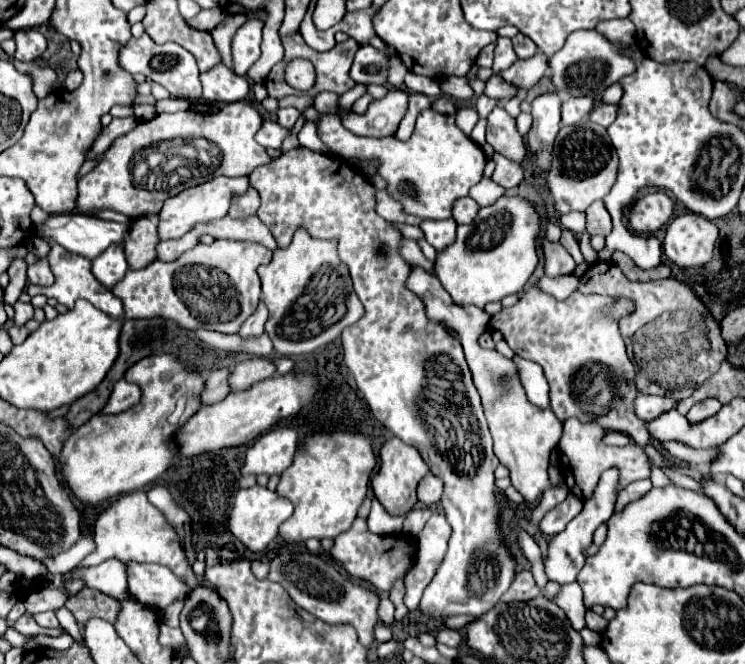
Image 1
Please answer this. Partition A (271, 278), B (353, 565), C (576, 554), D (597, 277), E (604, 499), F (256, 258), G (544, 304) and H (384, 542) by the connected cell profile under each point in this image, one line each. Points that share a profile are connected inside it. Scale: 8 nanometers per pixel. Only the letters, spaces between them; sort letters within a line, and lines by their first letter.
A
B H
C E
D
F
G

